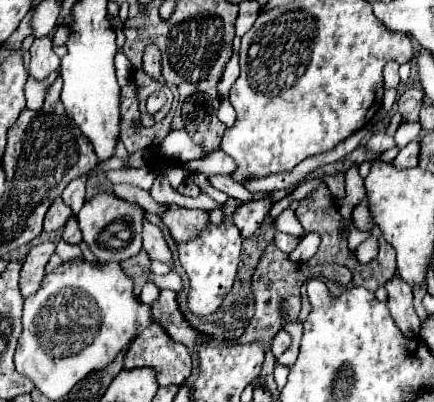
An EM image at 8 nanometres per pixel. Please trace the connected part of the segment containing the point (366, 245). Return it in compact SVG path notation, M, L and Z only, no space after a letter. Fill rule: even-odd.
M374 223L372 236L356 248L356 257L361 263L368 263L378 254L378 237L382 235L378 225Z

